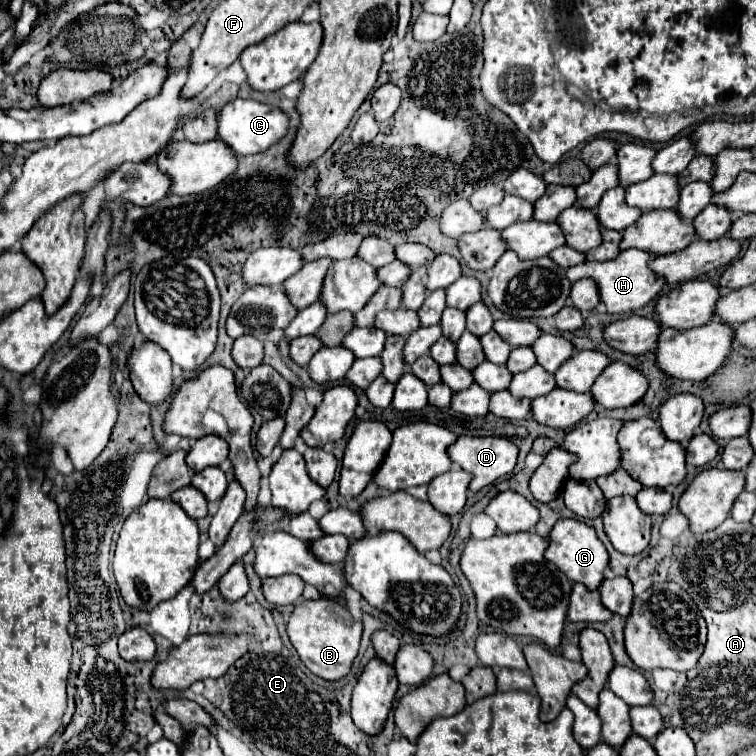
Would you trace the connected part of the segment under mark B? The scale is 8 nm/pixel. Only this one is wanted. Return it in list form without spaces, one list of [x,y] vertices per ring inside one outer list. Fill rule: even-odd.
[[[320,597],[316,601],[304,601],[294,607],[288,619],[288,637],[296,647],[302,663],[318,677],[328,681],[342,679],[350,667],[354,657],[358,655],[358,645],[362,637],[362,621],[354,619],[344,605],[336,599]]]

